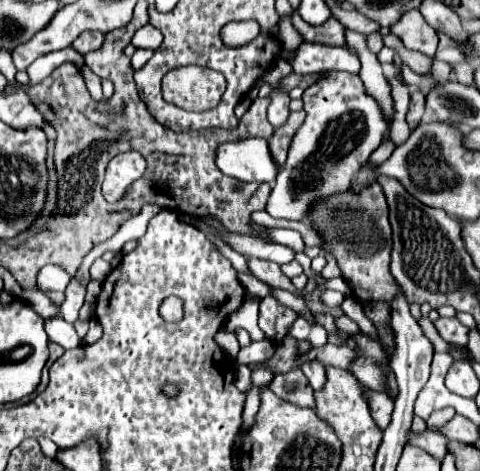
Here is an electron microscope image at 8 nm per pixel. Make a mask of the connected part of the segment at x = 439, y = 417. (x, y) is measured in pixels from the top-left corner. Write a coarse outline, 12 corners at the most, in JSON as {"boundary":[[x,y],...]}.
{"boundary":[[453,407],[435,411],[427,425],[445,425],[455,415]]}

